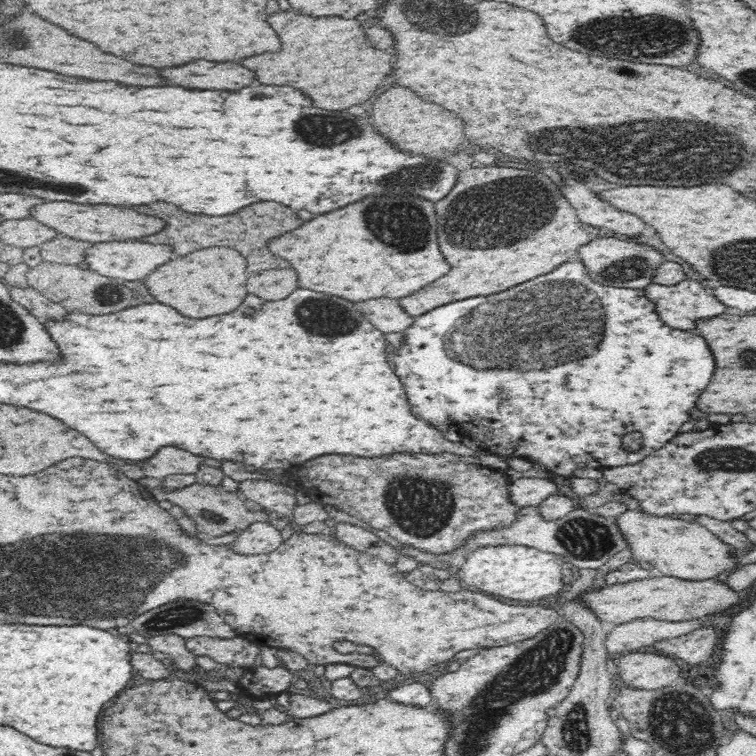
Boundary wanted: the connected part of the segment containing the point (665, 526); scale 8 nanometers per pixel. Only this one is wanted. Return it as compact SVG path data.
M640 507L614 516L614 523L630 548L632 561L650 563L666 576L706 580L734 566L728 556L728 552L733 552L730 546L696 522L672 518L670 514L652 514Z

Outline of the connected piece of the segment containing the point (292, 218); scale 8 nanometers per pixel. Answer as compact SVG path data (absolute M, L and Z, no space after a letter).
M258 202L258 204L250 204L244 206L242 210L230 214L230 216L214 216L214 218L206 218L200 214L192 214L190 216L192 224L186 224L180 230L174 230L174 234L162 234L162 236L170 236L172 242L170 246L174 248L174 252L178 256L186 256L194 250L202 250L208 246L228 246L238 250L242 256L248 258L248 272L258 272L258 270L270 270L272 262L264 262L264 246L272 236L278 236L286 230L292 230L296 226L302 224L302 220L286 206L278 204L278 202Z

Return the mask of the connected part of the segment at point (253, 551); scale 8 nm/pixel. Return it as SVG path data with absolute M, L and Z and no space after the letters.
M254 522L246 530L238 532L236 540L228 547L239 556L258 556L277 550L283 539L281 532L270 523Z

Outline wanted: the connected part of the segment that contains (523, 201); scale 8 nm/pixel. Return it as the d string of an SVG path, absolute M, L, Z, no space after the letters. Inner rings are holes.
M472 166L458 172L452 190L435 202L438 226L444 226L446 232L446 238L442 238L438 244L446 262L450 264L450 272L436 282L430 282L430 286L400 298L402 311L414 318L450 303L495 295L548 274L572 260L580 246L598 237L599 229L584 224L562 192L557 179L550 182L546 176L528 169ZM496 192L502 194L502 198L494 198ZM446 240L450 244L458 244L460 248L454 250L454 246L446 246Z

